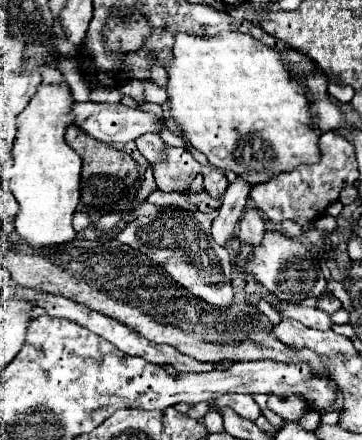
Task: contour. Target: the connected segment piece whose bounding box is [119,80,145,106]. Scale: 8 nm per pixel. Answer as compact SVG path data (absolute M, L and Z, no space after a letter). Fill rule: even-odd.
M131 80L131 82L125 82L119 86L119 90L125 94L125 96L131 96L139 106L145 102L143 98L143 84L139 80Z

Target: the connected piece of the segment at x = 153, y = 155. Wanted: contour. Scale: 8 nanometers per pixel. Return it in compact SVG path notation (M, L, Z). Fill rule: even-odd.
M157 134L139 136L135 140L135 144L137 144L137 150L149 160L151 166L155 166L155 164L159 164L159 162L165 160L165 150L163 150L165 144L163 144L163 140Z

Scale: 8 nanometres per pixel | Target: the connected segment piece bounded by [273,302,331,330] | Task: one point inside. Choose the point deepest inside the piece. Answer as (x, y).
(312, 317)

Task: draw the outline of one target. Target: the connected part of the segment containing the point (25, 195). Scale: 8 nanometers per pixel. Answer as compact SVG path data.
M39 84L27 108L17 116L17 138L13 146L15 164L7 180L21 206L15 218L15 230L31 248L57 246L75 238L71 218L79 204L83 160L65 142L65 130L71 124L71 106L73 96L69 86Z

